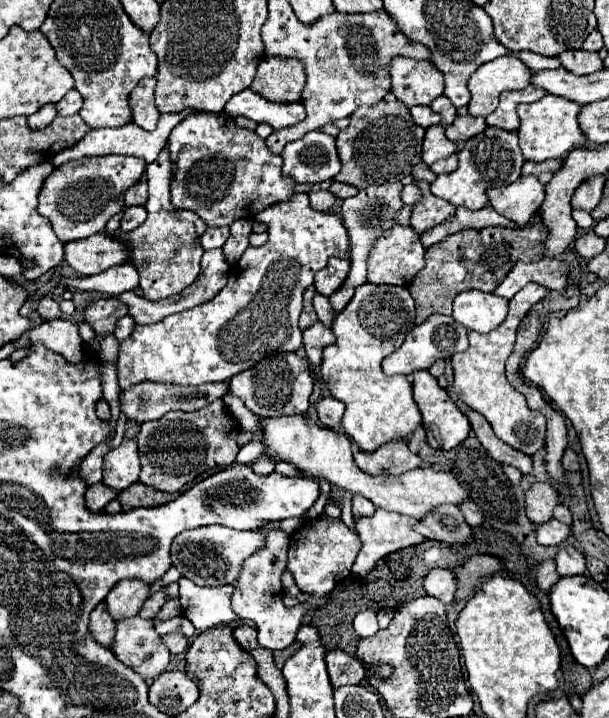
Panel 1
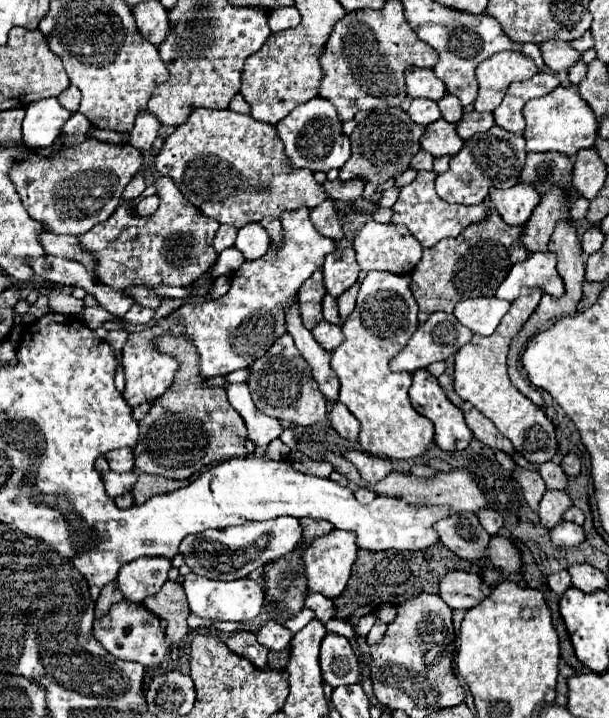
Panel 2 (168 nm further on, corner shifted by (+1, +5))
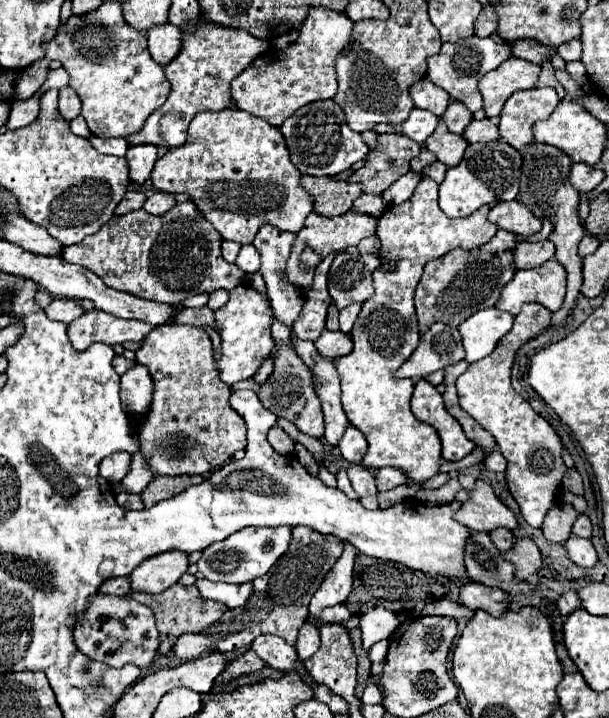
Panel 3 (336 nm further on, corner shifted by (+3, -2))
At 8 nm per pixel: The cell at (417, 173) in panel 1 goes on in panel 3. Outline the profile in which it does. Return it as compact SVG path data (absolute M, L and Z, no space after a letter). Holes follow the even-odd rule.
M424 148L424 150L410 162L410 166L412 166L414 172L422 172L422 170L424 170L426 166L430 166L434 160L436 160L436 156L432 156L432 152L428 152L428 150Z

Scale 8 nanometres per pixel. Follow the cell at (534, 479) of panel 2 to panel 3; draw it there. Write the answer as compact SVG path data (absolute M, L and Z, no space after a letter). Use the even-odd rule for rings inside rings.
M532 302L524 304L520 314L514 318L512 330L504 336L504 340L500 340L500 344L496 344L494 352L482 360L472 362L468 370L456 380L460 406L496 438L500 452L508 460L506 482L510 494L518 502L524 520L534 528L542 526L546 512L556 504L558 500L556 492L560 490L560 480L566 472L566 464L562 460L560 436L512 388L510 370L518 348L536 334L544 332L548 328L548 320L550 320L550 310L546 310L542 304L532 304Z

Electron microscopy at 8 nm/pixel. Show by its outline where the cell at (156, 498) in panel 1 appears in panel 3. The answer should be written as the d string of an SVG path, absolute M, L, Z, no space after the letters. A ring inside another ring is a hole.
M154 476L152 482L148 484L148 488L144 488L144 492L140 494L142 502L144 502L144 508L152 508L156 502L172 498L172 496L180 494L182 490L186 490L194 484L200 484L202 480L204 480L204 476L176 476L176 478Z

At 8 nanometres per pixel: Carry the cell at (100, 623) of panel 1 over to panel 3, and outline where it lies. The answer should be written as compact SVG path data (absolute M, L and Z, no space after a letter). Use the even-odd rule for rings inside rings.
M120 576L120 578L114 578L114 580L106 580L102 586L100 586L100 590L98 590L100 594L104 594L104 596L126 596L128 592L130 592L130 584L128 584L128 578L124 576Z

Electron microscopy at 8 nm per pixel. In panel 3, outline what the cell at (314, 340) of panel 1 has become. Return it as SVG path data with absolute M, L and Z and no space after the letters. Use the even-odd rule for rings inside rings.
M324 330L320 338L314 340L314 346L320 350L322 356L328 356L328 358L340 358L352 352L350 336L340 332L330 332L330 330Z

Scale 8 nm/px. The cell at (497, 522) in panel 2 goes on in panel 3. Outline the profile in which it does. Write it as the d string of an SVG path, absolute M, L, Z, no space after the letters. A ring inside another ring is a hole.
M496 528L490 532L490 540L494 542L494 546L500 550L500 552L506 552L508 548L512 548L514 544L514 534L512 530L508 528Z

